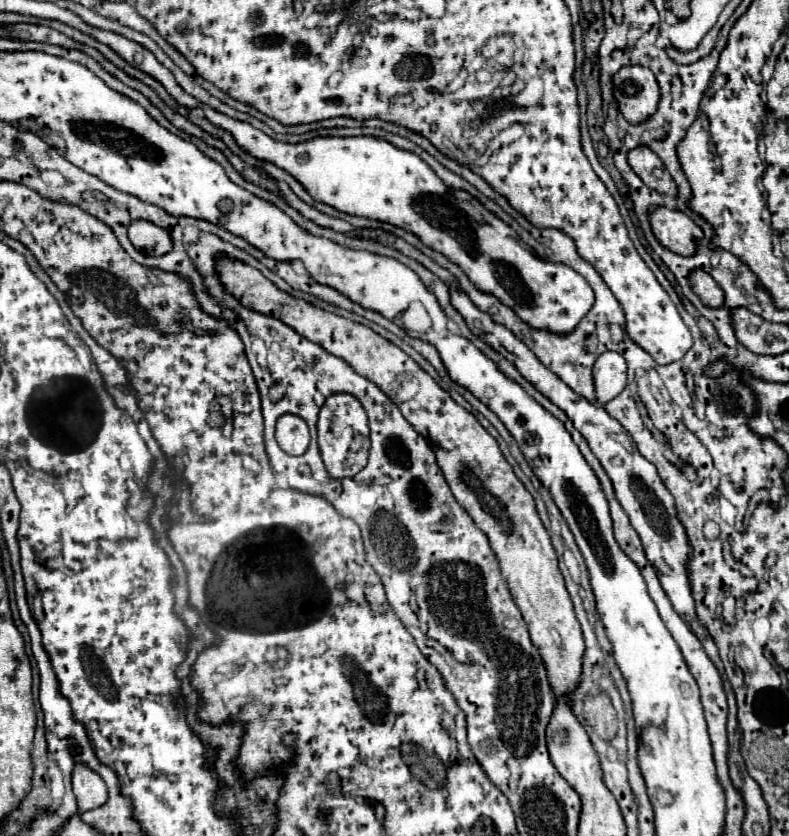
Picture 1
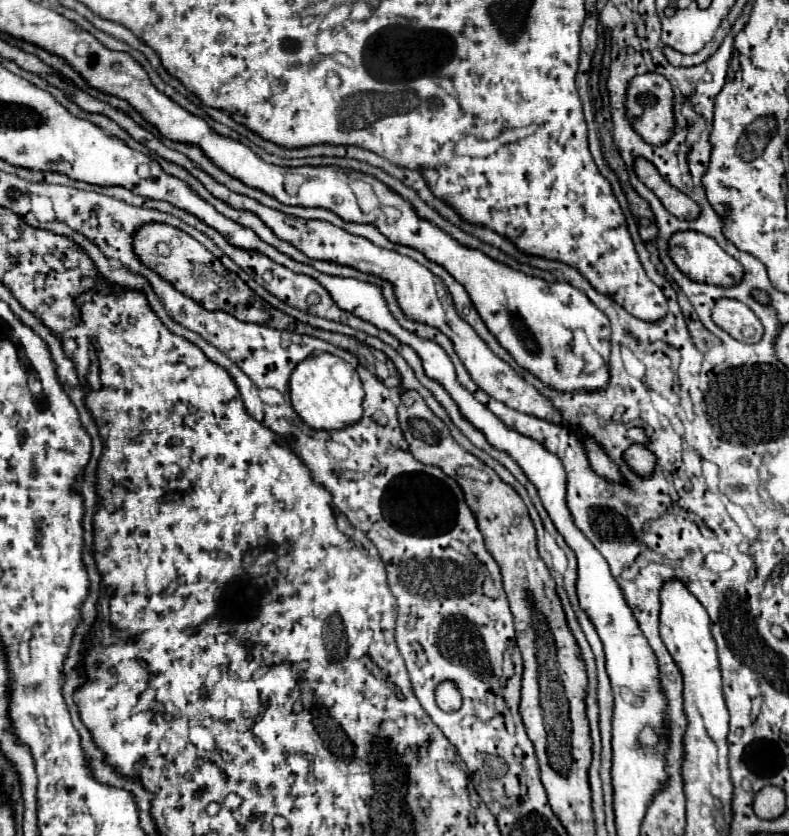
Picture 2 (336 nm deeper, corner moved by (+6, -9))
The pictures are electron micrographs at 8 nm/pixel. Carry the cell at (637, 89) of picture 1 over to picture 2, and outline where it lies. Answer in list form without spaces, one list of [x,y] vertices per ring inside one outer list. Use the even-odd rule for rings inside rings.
[[[643,73],[629,81],[625,109],[635,133],[649,145],[661,145],[673,135],[673,91],[669,81],[659,73]]]

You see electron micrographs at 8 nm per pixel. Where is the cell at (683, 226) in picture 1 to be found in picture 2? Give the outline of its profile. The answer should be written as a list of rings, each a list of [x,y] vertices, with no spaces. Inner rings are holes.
[[[679,231],[673,233],[669,239],[669,257],[673,259],[673,263],[693,281],[699,283],[711,283],[711,285],[721,285],[721,287],[729,287],[735,285],[743,279],[743,267],[739,265],[739,261],[735,261],[731,255],[727,255],[717,241],[713,241],[711,237],[697,233],[697,231]]]

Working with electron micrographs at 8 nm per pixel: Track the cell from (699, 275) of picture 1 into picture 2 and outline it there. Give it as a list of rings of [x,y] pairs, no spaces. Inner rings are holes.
[[[719,299],[713,307],[713,321],[741,343],[757,343],[763,333],[755,313],[735,299]]]

